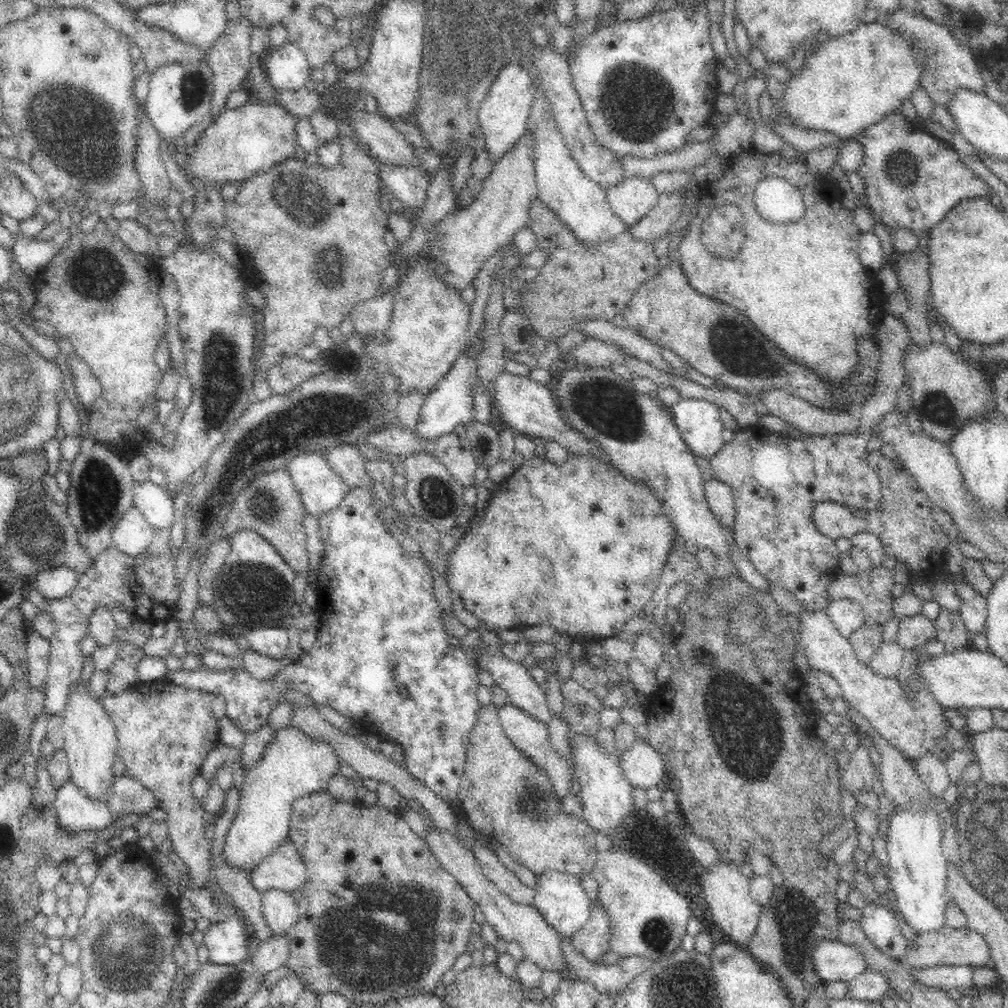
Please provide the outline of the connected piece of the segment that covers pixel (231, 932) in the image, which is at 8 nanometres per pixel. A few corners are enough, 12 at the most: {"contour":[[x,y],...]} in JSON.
{"contour":[[237,916],[203,932],[208,961],[247,960],[249,929]]}

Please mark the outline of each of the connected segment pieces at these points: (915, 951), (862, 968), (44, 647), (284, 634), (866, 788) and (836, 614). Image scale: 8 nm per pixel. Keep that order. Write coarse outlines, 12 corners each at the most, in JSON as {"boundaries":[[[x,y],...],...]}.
{"boundaries":[[[967,928],[916,936],[909,969],[989,968],[986,937]],[[839,940],[814,950],[825,982],[848,984],[869,970],[860,953]],[[35,631],[27,637],[27,683],[45,683],[49,641]],[[260,628],[243,644],[272,660],[286,658],[288,630]],[[851,724],[864,748],[840,770],[840,780],[858,796],[872,792],[877,778],[868,757],[866,738]],[[851,598],[829,599],[832,627],[848,638],[865,624]]]}

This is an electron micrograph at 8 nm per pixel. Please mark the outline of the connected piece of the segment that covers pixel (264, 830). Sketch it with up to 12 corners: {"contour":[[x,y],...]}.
{"contour":[[278,730],[247,769],[221,856],[251,877],[294,804],[339,772],[330,744]]}

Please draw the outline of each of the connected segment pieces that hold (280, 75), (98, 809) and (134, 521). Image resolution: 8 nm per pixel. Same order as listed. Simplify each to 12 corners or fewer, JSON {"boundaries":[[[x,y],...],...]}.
{"boundaries":[[[294,43],[271,50],[263,68],[281,92],[306,88],[311,66]],[[72,778],[50,810],[71,832],[102,830],[114,818]],[[133,504],[115,522],[112,545],[147,552],[157,531]]]}

